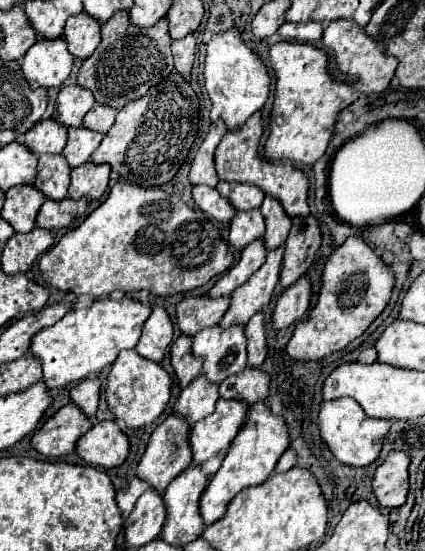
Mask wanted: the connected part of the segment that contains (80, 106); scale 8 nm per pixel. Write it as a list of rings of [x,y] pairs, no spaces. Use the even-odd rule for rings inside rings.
[[[79,84],[65,86],[59,92],[53,118],[65,126],[81,126],[83,116],[93,108],[93,104],[95,104],[95,98],[91,96],[91,92],[87,92],[85,88],[79,88]]]

